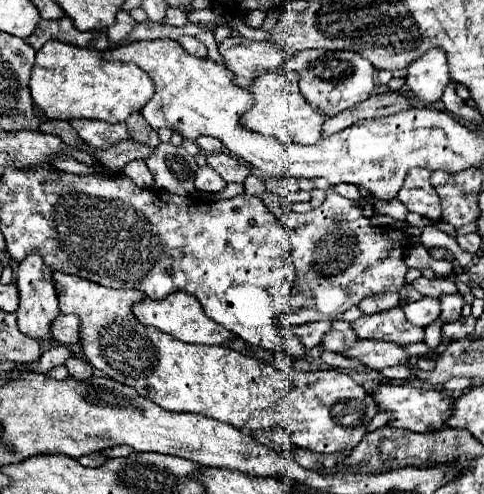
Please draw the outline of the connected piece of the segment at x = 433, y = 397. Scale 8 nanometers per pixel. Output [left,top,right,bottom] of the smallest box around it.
[371,383,453,433]

